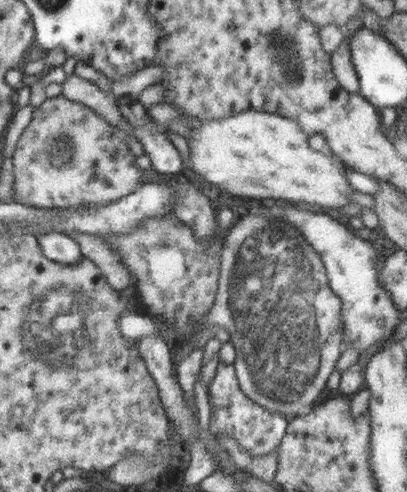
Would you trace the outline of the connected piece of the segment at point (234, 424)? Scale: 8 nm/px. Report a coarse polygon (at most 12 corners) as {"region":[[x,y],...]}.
{"region":[[217,363],[207,387],[209,431],[235,439],[252,458],[278,447],[280,412],[238,388],[232,364]]}

